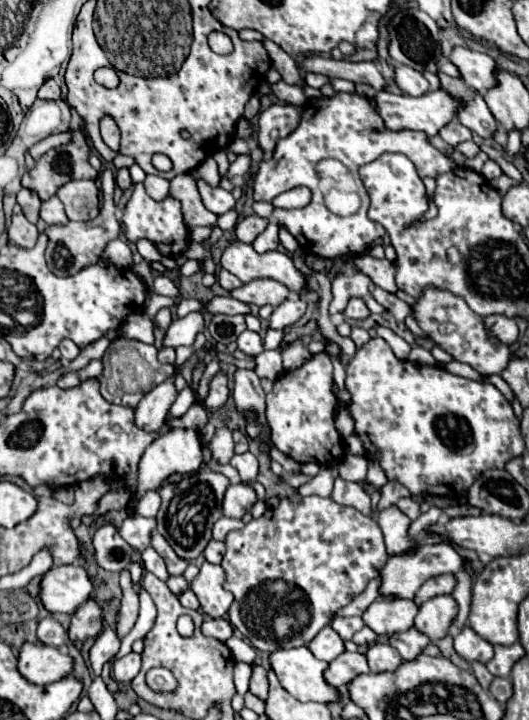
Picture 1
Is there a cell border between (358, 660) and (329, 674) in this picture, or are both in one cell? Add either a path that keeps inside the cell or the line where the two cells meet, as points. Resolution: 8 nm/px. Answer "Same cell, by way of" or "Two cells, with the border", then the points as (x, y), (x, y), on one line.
Same cell, by way of (339, 660)

